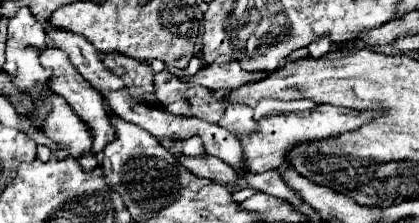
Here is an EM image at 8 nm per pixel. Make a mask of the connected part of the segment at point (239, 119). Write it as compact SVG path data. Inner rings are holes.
M222 96L222 104L224 104L224 118L218 122L222 124L222 128L234 132L234 134L250 134L256 128L256 120L252 118L252 108L244 106L244 104L234 104L228 102L226 96Z

